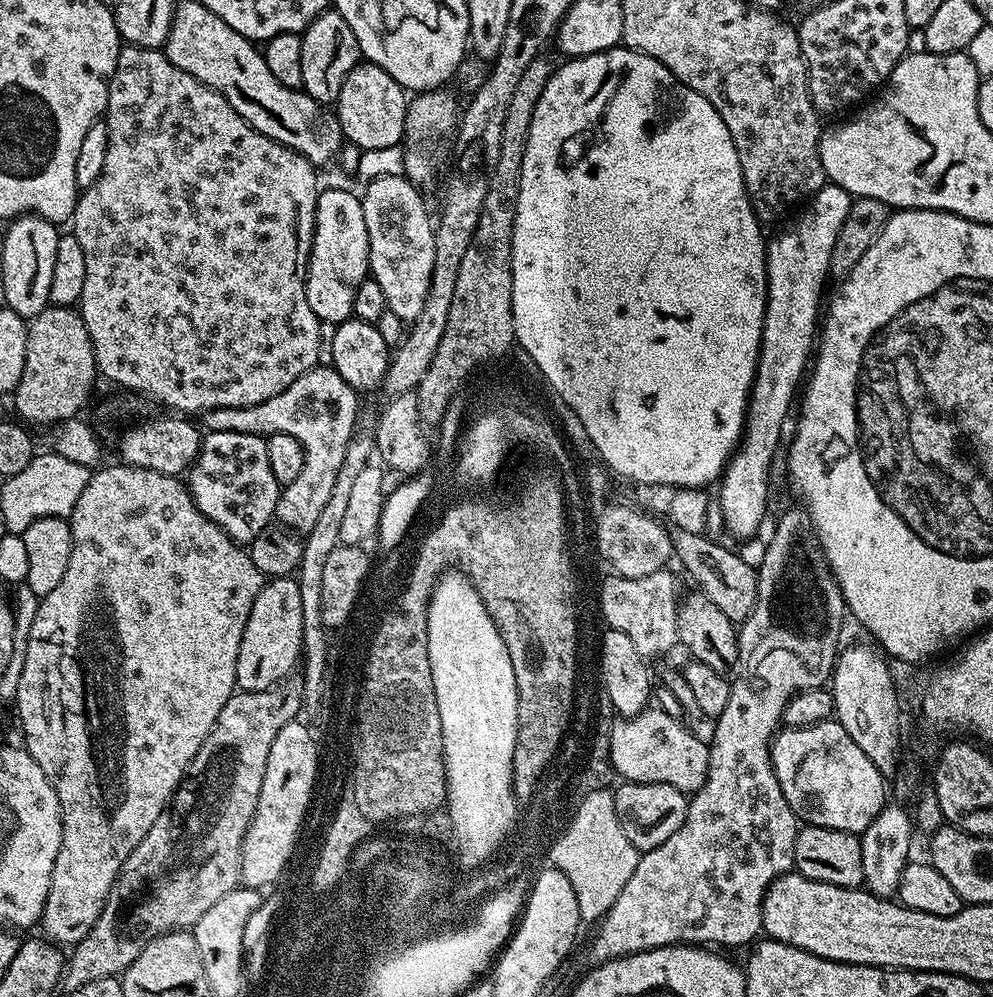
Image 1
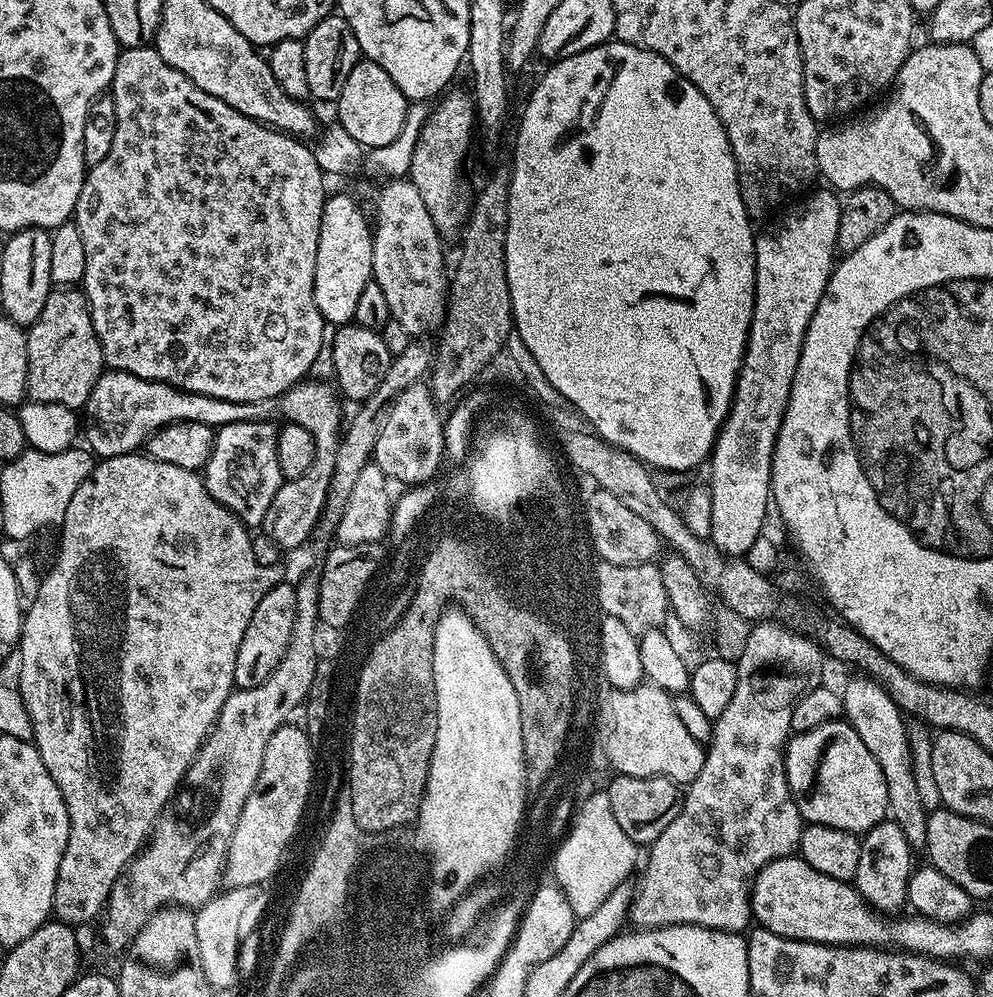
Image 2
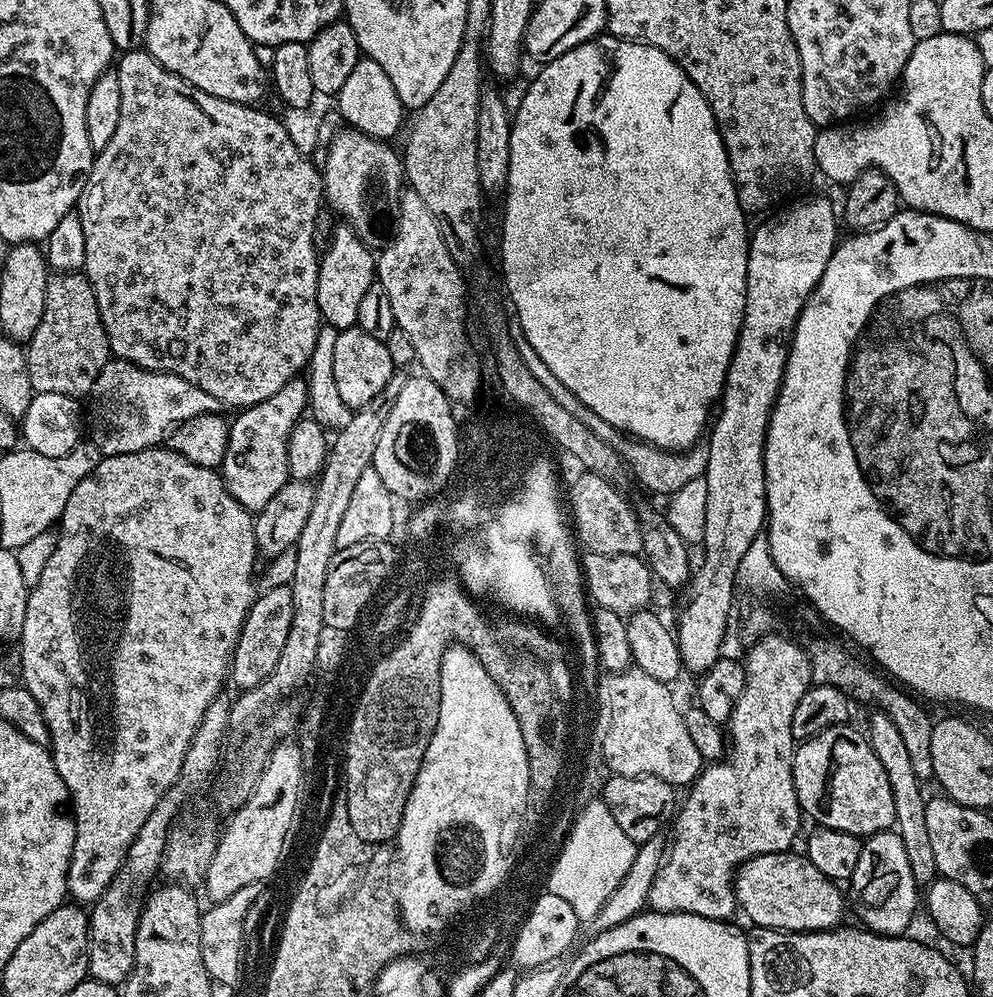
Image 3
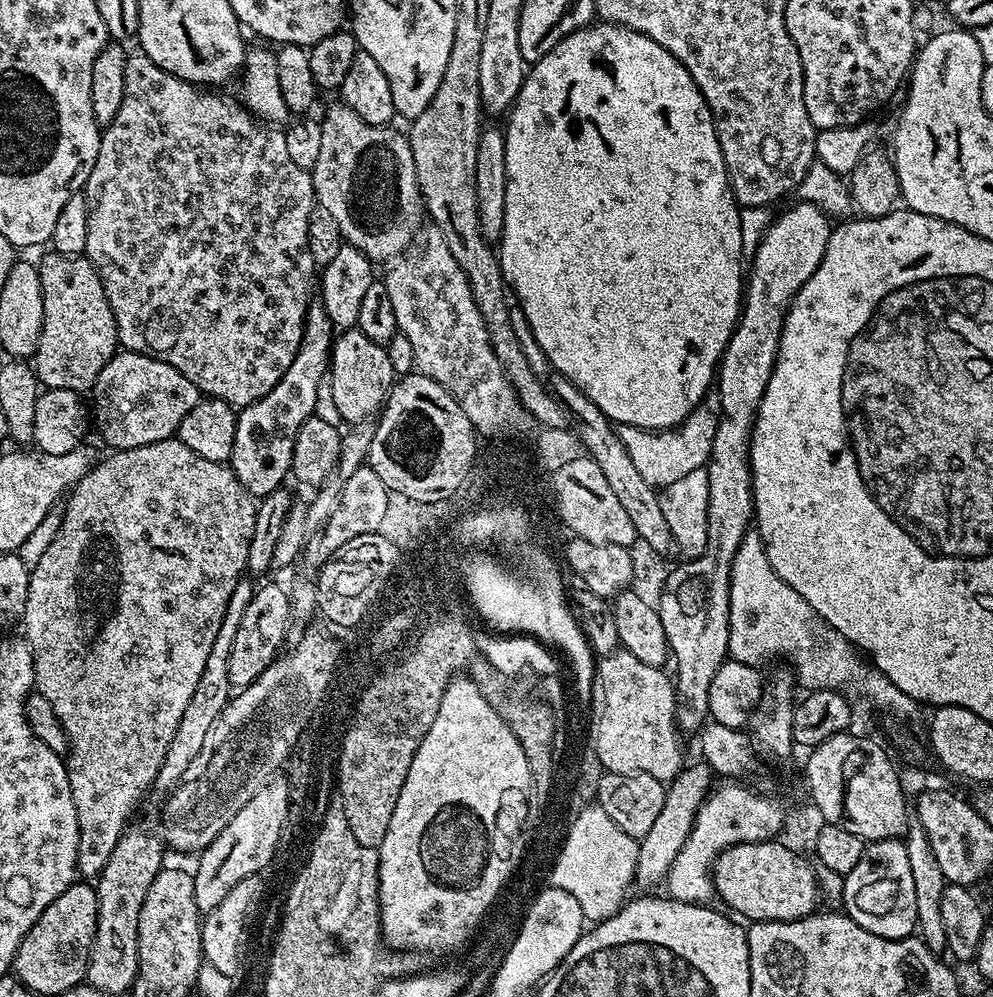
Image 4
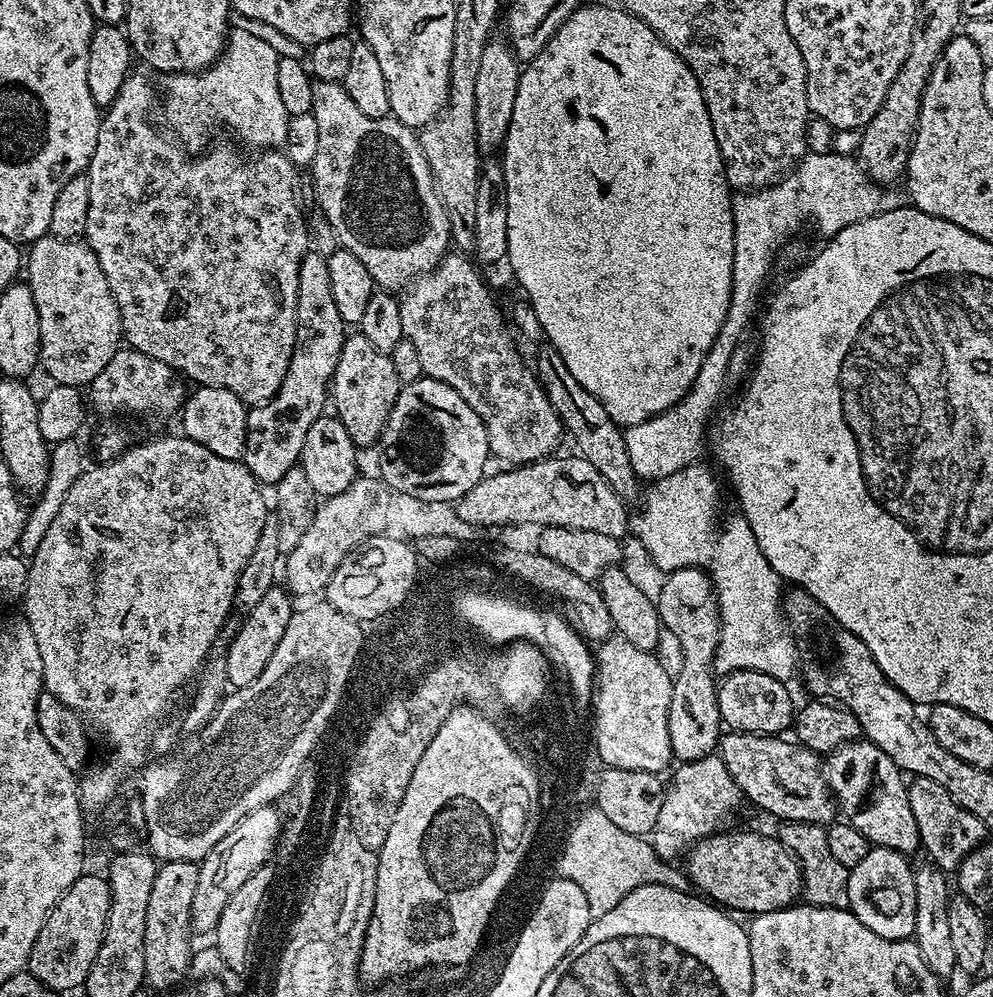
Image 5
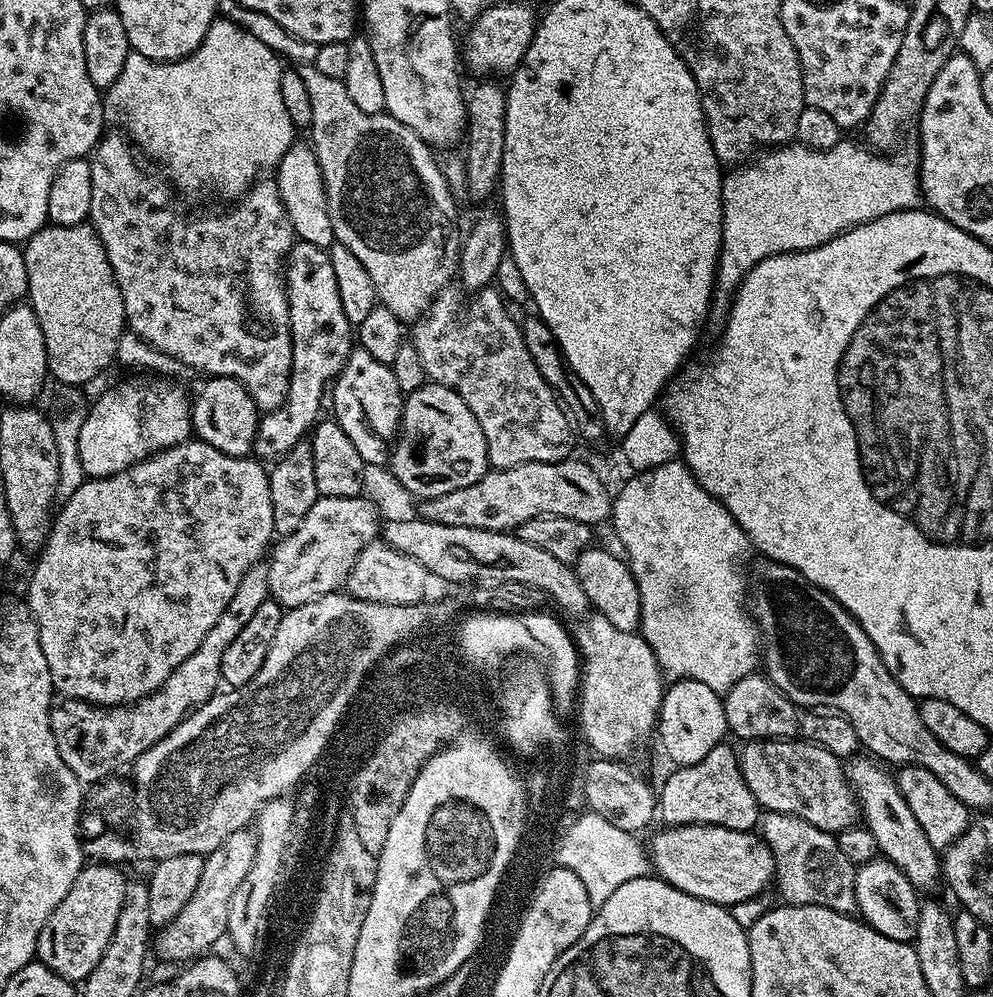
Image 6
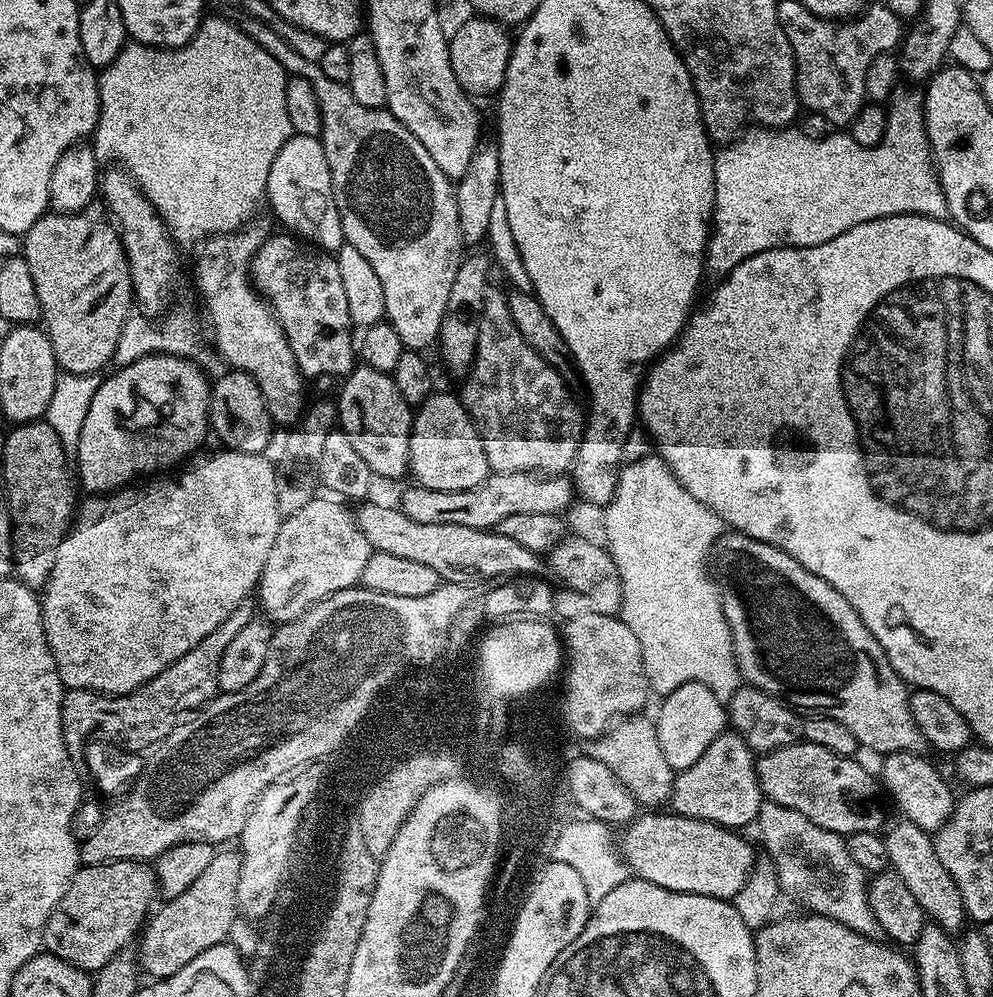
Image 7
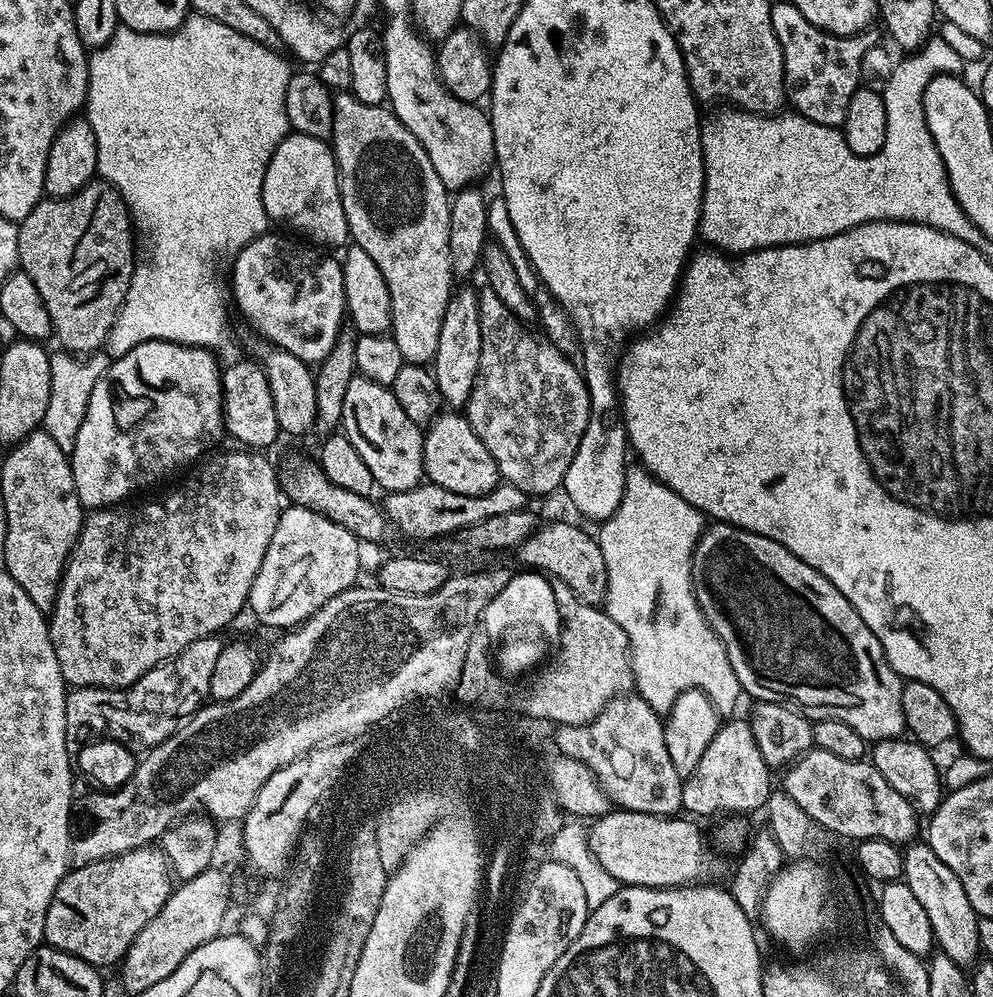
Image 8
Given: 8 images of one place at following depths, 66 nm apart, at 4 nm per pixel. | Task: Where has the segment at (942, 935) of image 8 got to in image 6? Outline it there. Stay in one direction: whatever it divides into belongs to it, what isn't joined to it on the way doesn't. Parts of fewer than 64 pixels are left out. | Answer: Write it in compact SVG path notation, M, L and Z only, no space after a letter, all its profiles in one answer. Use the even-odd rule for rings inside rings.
M853 759L847 765L846 779L862 813L863 823L878 842L879 855L898 866L898 870L906 874L913 888L924 894L931 893L928 891L935 886L936 879L939 881L942 876L941 853L934 846L930 846L930 838L926 838L922 826L918 826L918 818L914 818L910 806L906 806L906 798L902 798L898 790L895 775L875 759L860 759Z

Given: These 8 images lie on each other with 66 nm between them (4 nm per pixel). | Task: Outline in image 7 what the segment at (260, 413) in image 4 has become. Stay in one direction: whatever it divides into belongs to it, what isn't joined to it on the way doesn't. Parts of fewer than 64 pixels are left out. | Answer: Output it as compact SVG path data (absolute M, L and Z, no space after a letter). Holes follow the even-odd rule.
M292 234L269 235L252 255L252 286L268 302L294 350L300 374L343 378L354 367L354 325L335 255Z

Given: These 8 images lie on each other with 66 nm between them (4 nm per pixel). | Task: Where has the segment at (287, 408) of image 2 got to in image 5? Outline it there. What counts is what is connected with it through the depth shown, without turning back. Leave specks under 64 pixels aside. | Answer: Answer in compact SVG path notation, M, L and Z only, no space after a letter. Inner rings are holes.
M127 346L117 348L114 358L110 358L110 362L106 362L106 366L102 370L102 374L98 374L98 378L94 378L90 385L92 391L92 402L90 404L97 408L104 416L172 416L183 409L186 399L185 381L181 379L178 373L171 368L166 362L162 362L158 358L150 358L146 354L142 354L138 350Z

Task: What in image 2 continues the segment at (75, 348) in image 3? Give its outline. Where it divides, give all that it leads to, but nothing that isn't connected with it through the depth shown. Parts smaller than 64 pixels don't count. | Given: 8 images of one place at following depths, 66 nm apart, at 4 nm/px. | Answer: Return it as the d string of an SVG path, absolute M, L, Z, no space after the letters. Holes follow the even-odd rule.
M75 287L53 290L46 298L46 306L42 306L42 314L38 314L27 333L27 399L38 403L58 403L73 410L83 409L94 382L106 368L83 291Z

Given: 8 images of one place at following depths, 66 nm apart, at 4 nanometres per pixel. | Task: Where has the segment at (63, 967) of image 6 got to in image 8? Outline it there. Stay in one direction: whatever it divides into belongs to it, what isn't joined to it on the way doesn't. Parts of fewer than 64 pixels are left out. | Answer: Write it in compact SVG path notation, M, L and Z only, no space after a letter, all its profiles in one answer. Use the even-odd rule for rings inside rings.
M159 847L135 848L121 856L111 856L90 866L72 868L58 882L54 898L46 910L44 938L47 947L74 954L97 968L119 965L130 950L142 926L166 906L174 887L168 859Z

